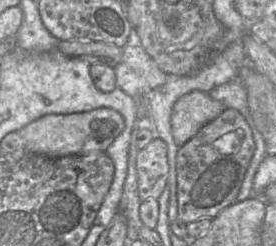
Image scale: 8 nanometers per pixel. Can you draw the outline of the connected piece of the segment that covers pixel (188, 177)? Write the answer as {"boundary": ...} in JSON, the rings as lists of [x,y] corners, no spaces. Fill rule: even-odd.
{"boundary":[[[233,108],[224,110],[180,146],[176,158],[178,219],[185,224],[201,218],[214,219],[222,210],[236,203],[254,151],[252,129],[244,116]]]}

